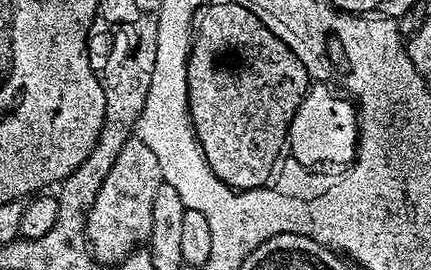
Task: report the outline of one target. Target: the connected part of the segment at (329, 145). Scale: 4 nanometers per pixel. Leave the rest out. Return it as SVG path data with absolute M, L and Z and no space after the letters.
M313 82L288 129L288 151L301 168L346 167L355 160L359 149L357 106L347 96L338 96L330 89L327 82Z

